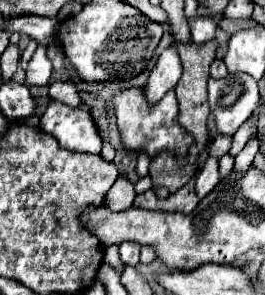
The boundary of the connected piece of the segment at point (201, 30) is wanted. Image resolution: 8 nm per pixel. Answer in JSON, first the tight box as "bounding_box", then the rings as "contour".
{"bounding_box":[189,16,217,46],"contour":[[[197,16],[197,18],[189,18],[189,24],[191,24],[191,34],[193,34],[195,44],[203,46],[213,40],[215,30],[217,30],[217,24],[213,22],[213,18]]]}

